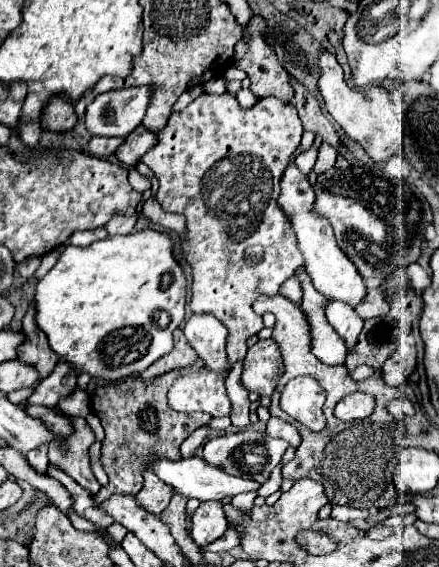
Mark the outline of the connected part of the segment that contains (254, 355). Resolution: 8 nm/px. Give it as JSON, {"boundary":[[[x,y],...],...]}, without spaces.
{"boundary":[[[273,338],[259,340],[253,348],[249,348],[243,360],[241,382],[249,392],[271,396],[281,376],[281,370],[283,370],[283,360],[275,340]]]}

